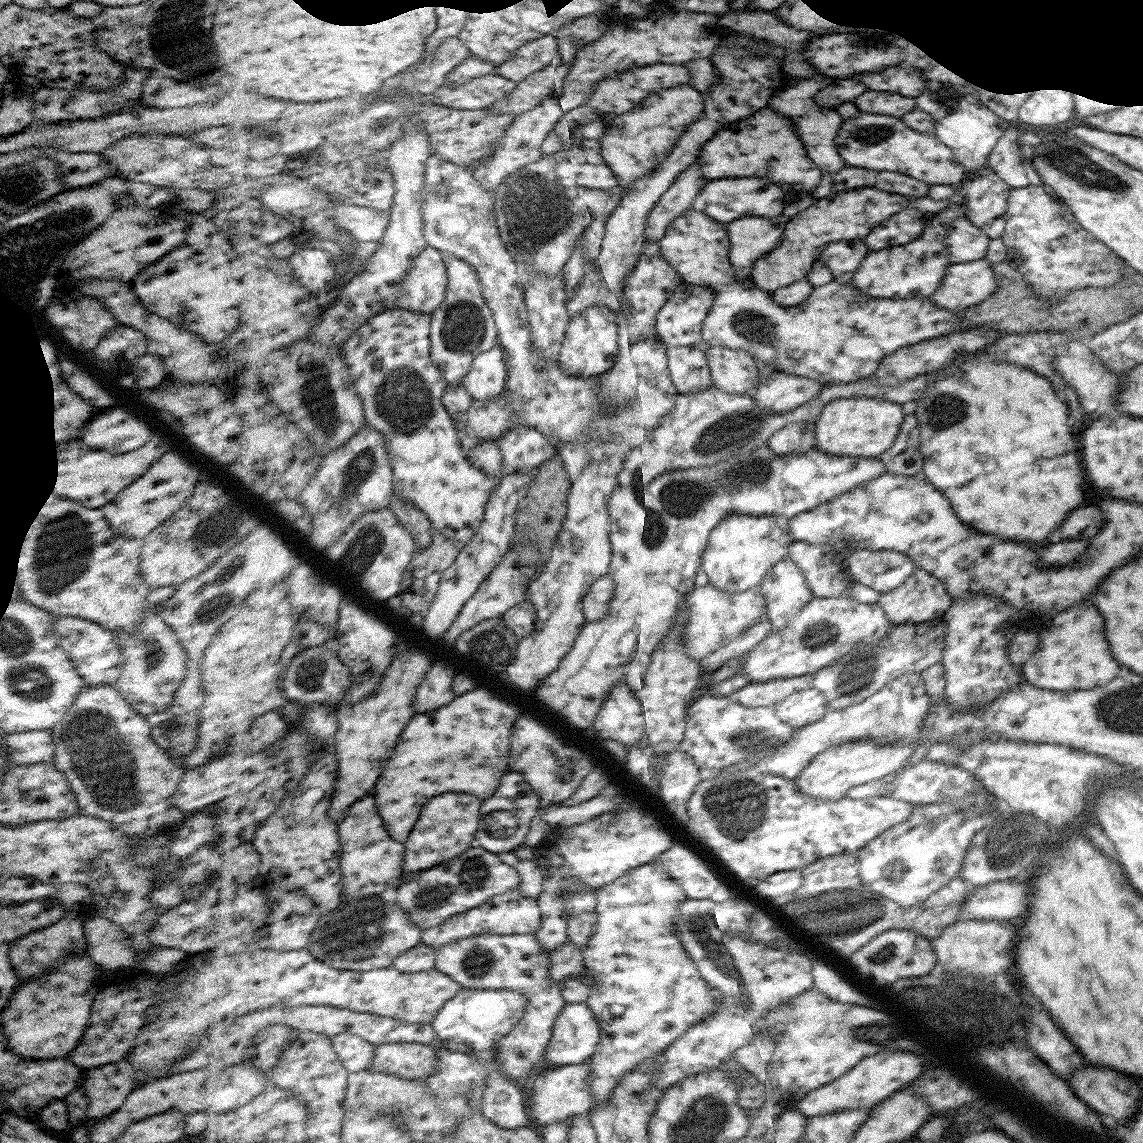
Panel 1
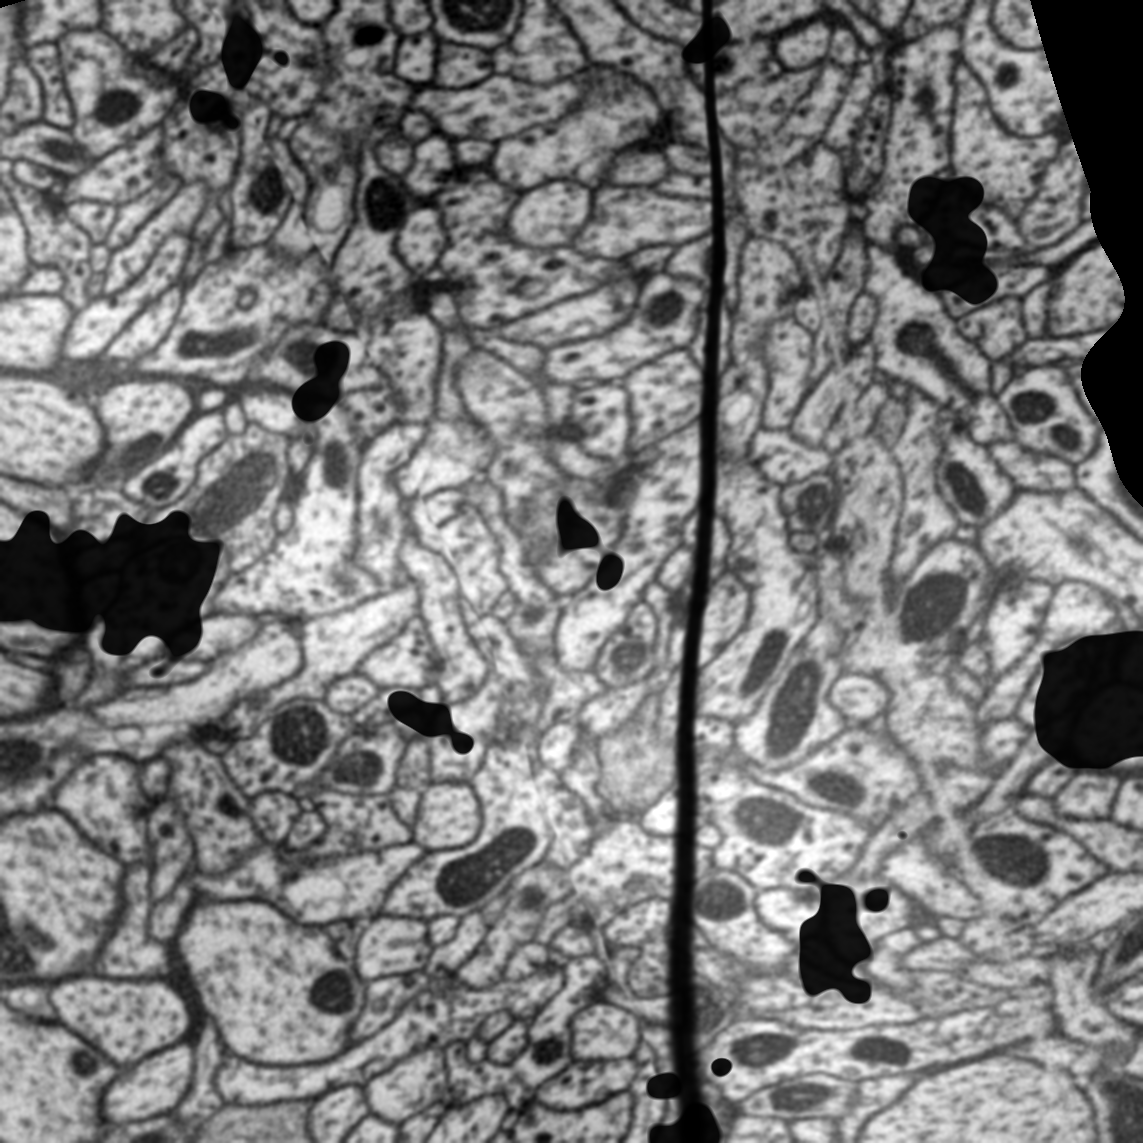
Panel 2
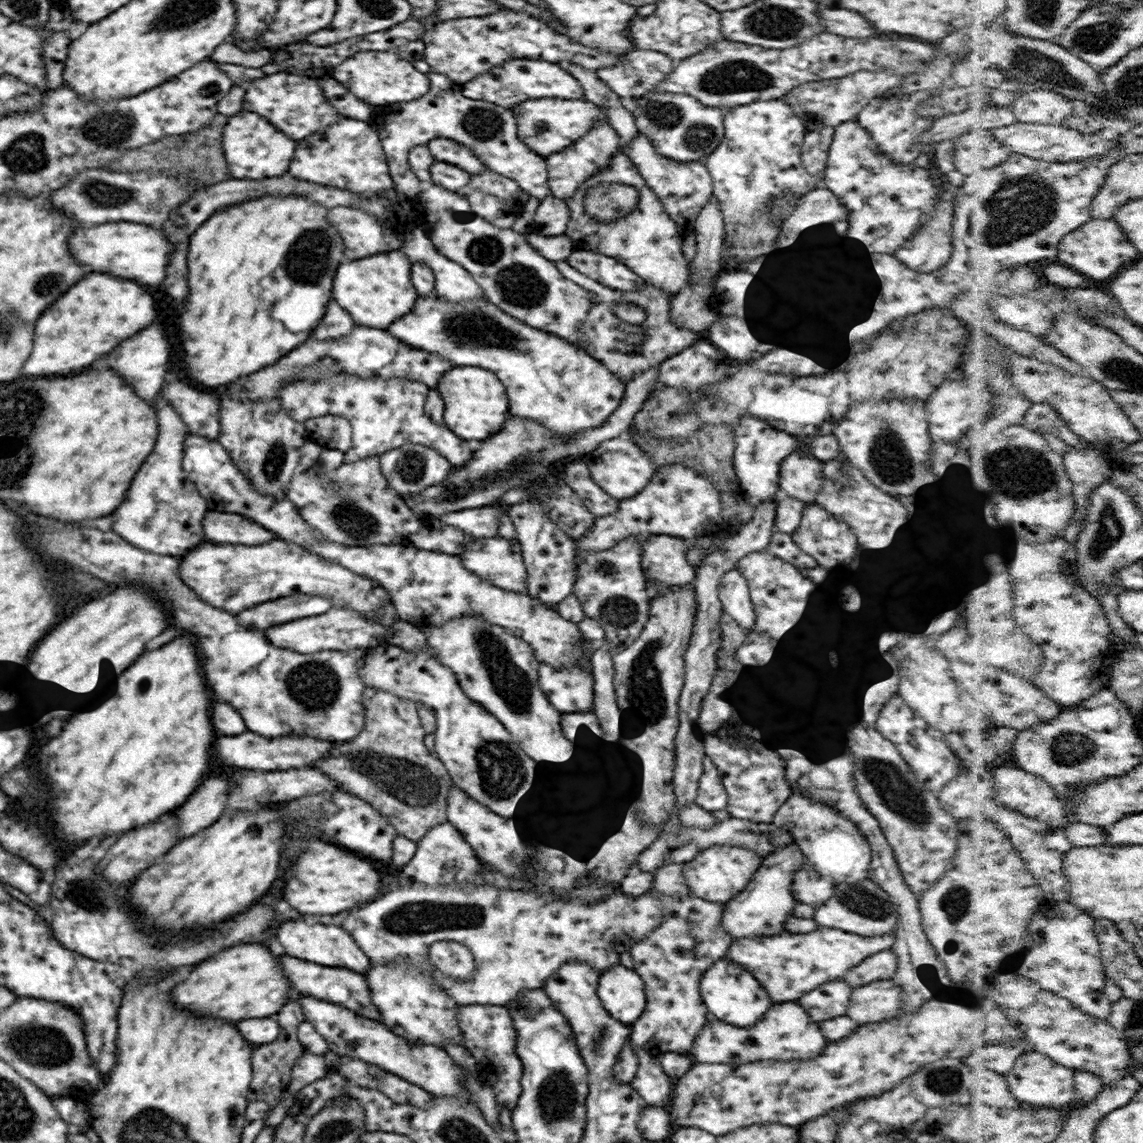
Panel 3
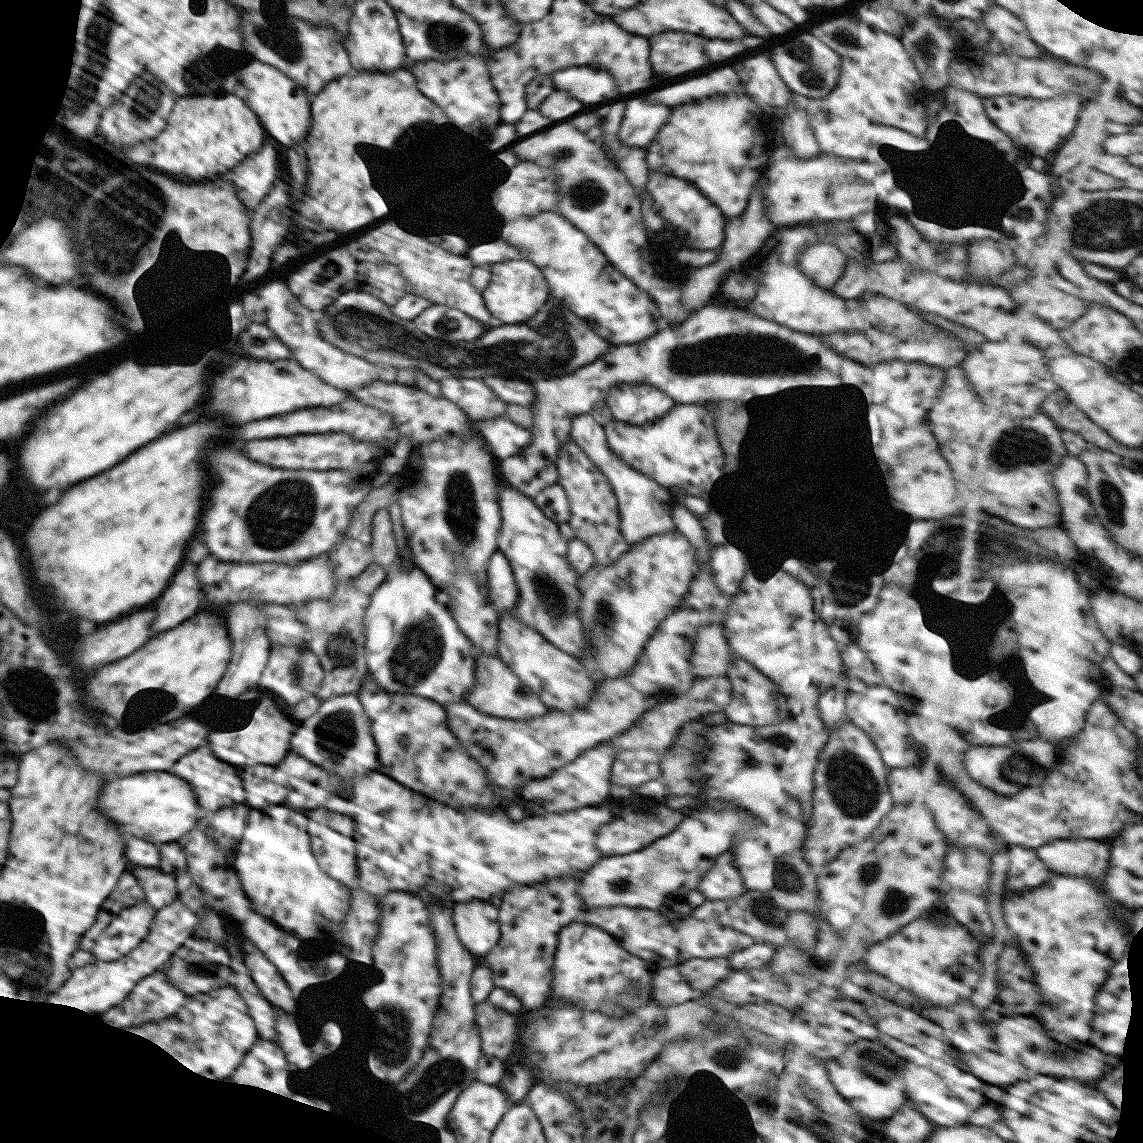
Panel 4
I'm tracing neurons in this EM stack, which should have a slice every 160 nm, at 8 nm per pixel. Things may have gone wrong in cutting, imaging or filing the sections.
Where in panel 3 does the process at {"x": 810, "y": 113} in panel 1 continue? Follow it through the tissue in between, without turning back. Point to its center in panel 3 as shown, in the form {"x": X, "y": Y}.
{"x": 457, "y": 4}

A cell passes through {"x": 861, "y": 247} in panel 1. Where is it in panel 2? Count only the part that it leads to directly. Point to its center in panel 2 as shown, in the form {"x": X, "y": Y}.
{"x": 547, "y": 1055}

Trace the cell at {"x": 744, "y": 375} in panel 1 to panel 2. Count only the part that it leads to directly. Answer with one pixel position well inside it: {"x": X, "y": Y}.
{"x": 529, "y": 957}

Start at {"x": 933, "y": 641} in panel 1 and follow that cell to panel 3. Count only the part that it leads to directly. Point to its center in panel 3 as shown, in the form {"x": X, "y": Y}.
{"x": 352, "y": 506}

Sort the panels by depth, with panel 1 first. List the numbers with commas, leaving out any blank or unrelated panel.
1, 2, 3, 4

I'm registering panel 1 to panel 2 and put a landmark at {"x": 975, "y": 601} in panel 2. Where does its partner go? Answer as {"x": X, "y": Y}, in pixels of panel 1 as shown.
{"x": 186, "y": 514}

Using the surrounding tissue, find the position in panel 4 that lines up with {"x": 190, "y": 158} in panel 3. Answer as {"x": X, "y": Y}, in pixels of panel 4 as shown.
{"x": 324, "y": 29}

